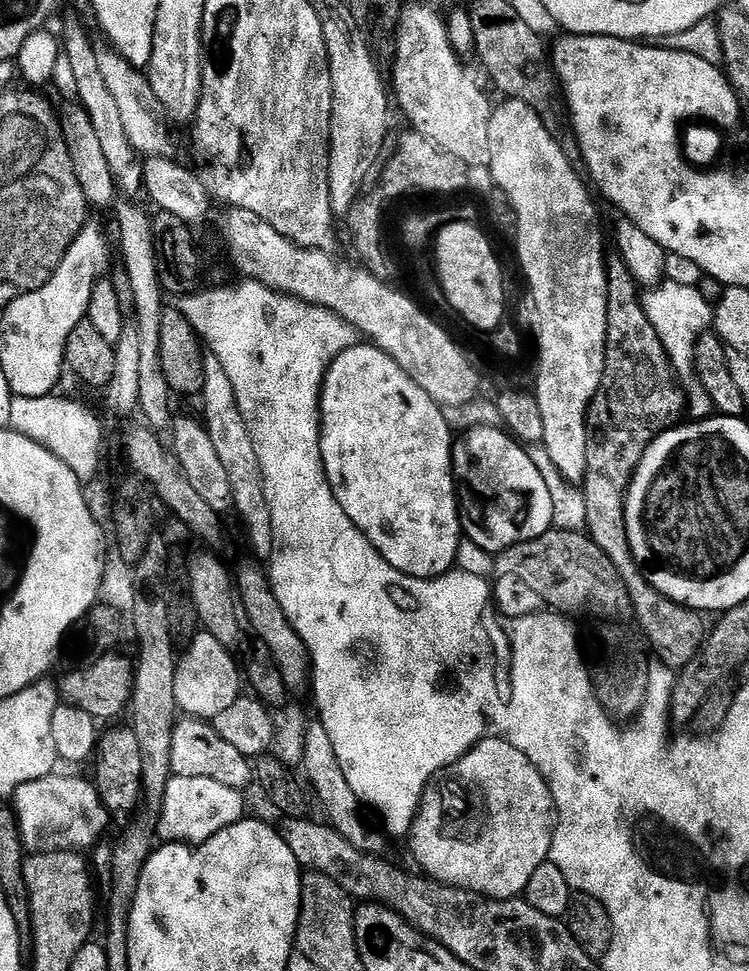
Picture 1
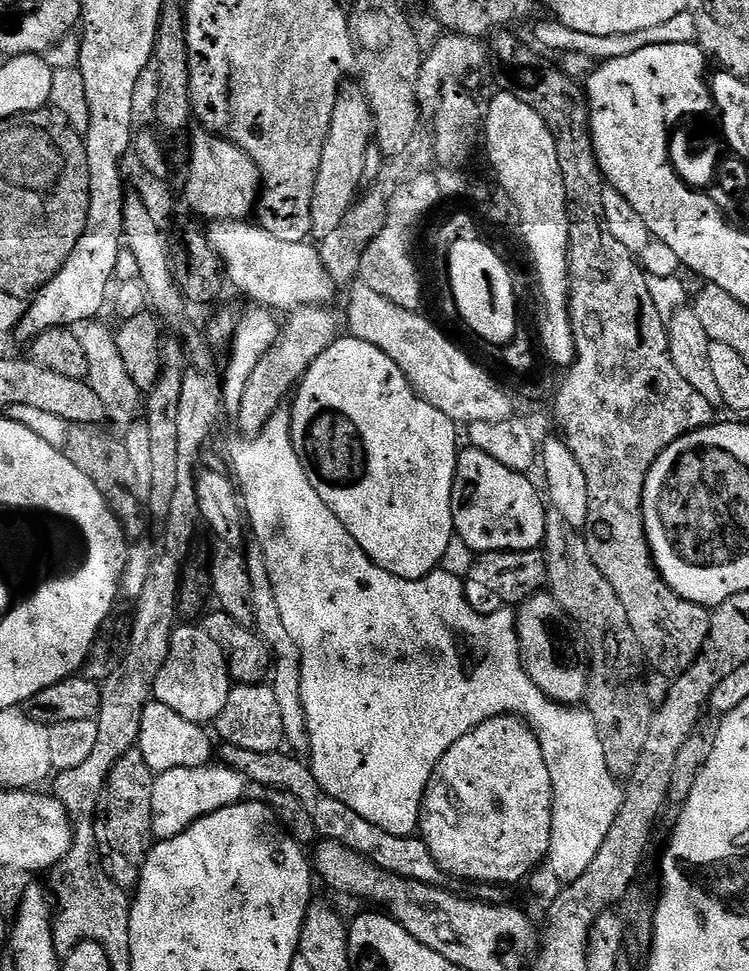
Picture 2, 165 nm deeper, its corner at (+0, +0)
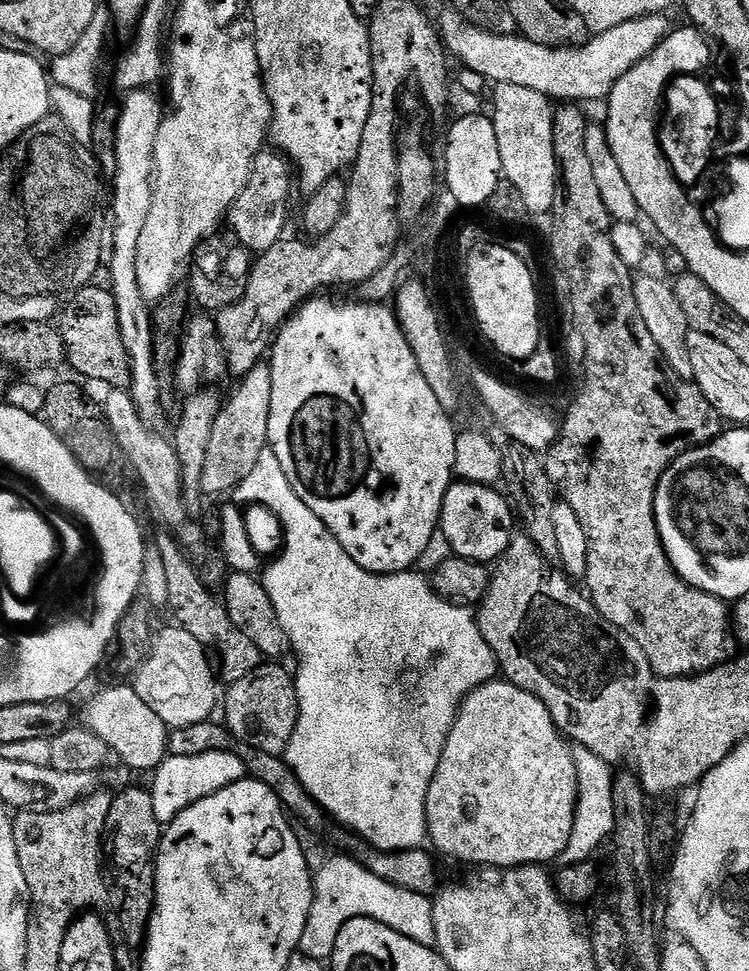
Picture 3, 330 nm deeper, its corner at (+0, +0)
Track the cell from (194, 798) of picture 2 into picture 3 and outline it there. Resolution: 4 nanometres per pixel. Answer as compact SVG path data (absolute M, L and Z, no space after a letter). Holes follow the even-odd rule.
M232 750L214 751L200 754L198 757L174 757L169 755L154 769L151 777L150 791L154 798L154 818L162 826L166 826L186 806L194 806L194 802L202 802L202 798L210 798L218 794L218 790L226 790L226 786L234 786L234 782L245 779L245 763ZM156 776L156 777L155 777Z

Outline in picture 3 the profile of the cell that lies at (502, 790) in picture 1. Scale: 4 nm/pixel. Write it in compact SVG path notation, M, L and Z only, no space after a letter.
M497 678L481 688L475 688L460 704L460 713L452 723L452 729L446 738L446 746L442 750L442 758L438 762L438 770L434 770L434 782L430 782L430 790L426 798L428 840L442 855L449 856L452 860L461 860L464 864L476 864L472 866L501 870L525 866L548 866L551 860L559 861L563 857L566 846L570 842L576 817L576 801L579 799L576 757L569 741L556 729L554 718L550 718L550 710L546 710L546 706L534 694L508 683L503 678Z

